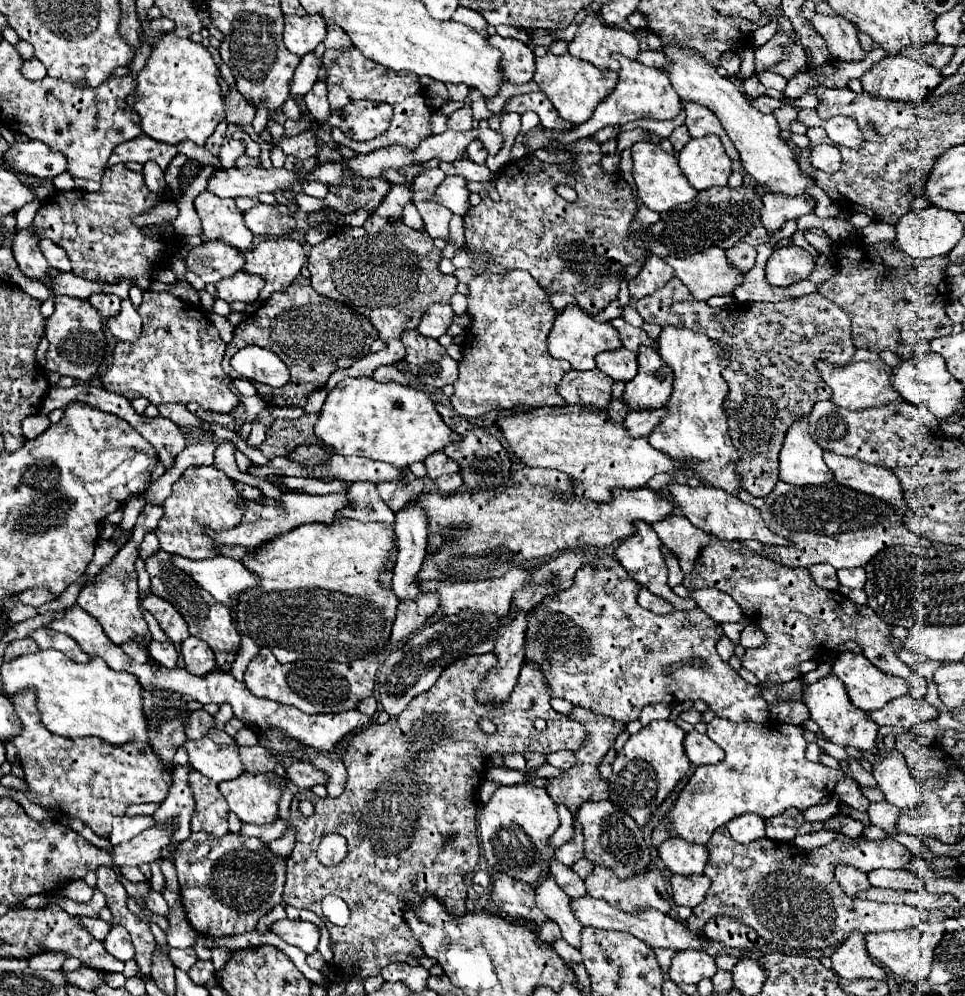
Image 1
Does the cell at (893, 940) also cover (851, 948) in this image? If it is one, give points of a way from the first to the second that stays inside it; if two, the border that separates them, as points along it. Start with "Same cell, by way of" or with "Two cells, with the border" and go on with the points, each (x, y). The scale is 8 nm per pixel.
Two cells, with the border (865, 934), (866, 947), (870, 957), (888, 972)

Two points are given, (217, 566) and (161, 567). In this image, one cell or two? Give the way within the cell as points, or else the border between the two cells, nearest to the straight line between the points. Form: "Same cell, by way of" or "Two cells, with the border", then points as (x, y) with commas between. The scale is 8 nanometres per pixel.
Two cells, with the border (171, 554), (170, 561), (181, 572), (187, 573), (195, 581), (195, 584), (198, 584), (204, 591), (210, 594)

